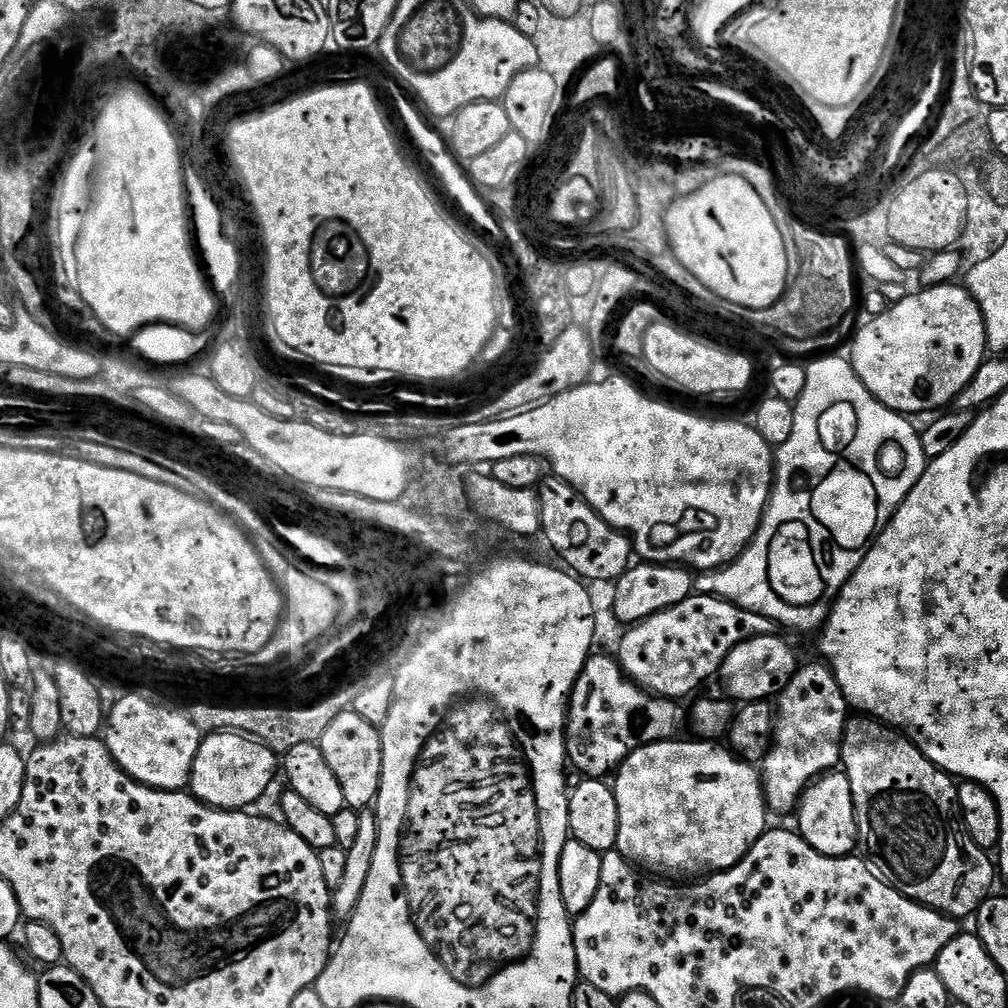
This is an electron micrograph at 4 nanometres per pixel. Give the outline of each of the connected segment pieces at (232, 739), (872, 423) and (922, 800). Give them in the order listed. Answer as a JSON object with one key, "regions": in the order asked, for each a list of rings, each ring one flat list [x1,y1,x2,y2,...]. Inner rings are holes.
{"regions":[[[213,732,205,735,194,758,191,795,211,808,244,810,272,784,272,775,278,772,278,756,259,740,239,732]],[[824,354,813,359,807,365,806,390,794,401,794,430,790,440,784,445,777,447,774,452,774,483,772,485,772,496,768,499,768,509,764,511,764,521,756,531,756,537,748,543,748,548,730,564,725,564,723,568,713,571,711,574,704,574,699,577,698,588,701,593,711,594,728,600,732,604,737,604,740,608,745,608,747,612,757,612,766,618,775,620,777,625,788,628,797,628,800,632,812,632,823,629,828,621,829,614,832,613,832,606,836,602,846,582,858,570,862,558,872,548,872,544,880,535,881,530,892,521,892,516,898,510,898,506,914,490,918,478,922,478,926,461,923,452,923,442,921,433,911,424,907,415,895,412,888,408,878,398,866,390,864,383,858,378,858,374,852,369,851,363,836,354]],[[856,714,849,719,844,726,844,740,840,744,840,759,842,761,842,771,848,777,850,790,854,798,854,810,856,811,856,830,859,843,865,848,867,859,871,867,882,877,885,884,889,884,894,890,898,890,906,898,914,902,926,905,936,912,941,912,943,916,961,918,960,916,975,917,976,912,984,905,985,900,993,895,992,883,998,880,998,868,985,849,980,848,974,838,970,838,968,831,964,829,964,822,960,818,960,807,958,806,958,784,948,773,935,768,931,762,924,757,922,750,913,746,912,741,907,736,894,728,889,728,887,724,881,724,879,720,873,720,867,714]]]}

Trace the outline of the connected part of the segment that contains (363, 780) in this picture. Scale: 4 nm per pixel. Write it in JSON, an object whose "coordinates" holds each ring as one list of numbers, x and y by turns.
{"coordinates":[[345,710,326,726,318,741,322,754,326,754,326,763,338,782,342,785,342,798,345,805,357,810,368,810,376,803,376,795,382,782,382,742,380,728,366,722,366,718,358,718,358,714]]}

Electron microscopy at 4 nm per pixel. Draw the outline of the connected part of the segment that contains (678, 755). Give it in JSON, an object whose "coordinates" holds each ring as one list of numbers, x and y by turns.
{"coordinates":[[699,738,680,739,659,740,656,744,644,744,642,747,634,749,615,773,614,791,618,802,618,838,616,839,615,851,619,852,625,860,633,865,639,866,641,869,649,868,649,870,644,870,652,874,673,872,676,876,696,876,692,878,700,878,705,874,724,872,727,868,733,868,738,862,742,862,744,855,754,846,754,842,758,842,764,832,769,831,768,816,770,817,770,809,768,803,764,801,761,773,751,763,747,763,740,758,735,760,734,757,736,756,723,743,709,742]]}

